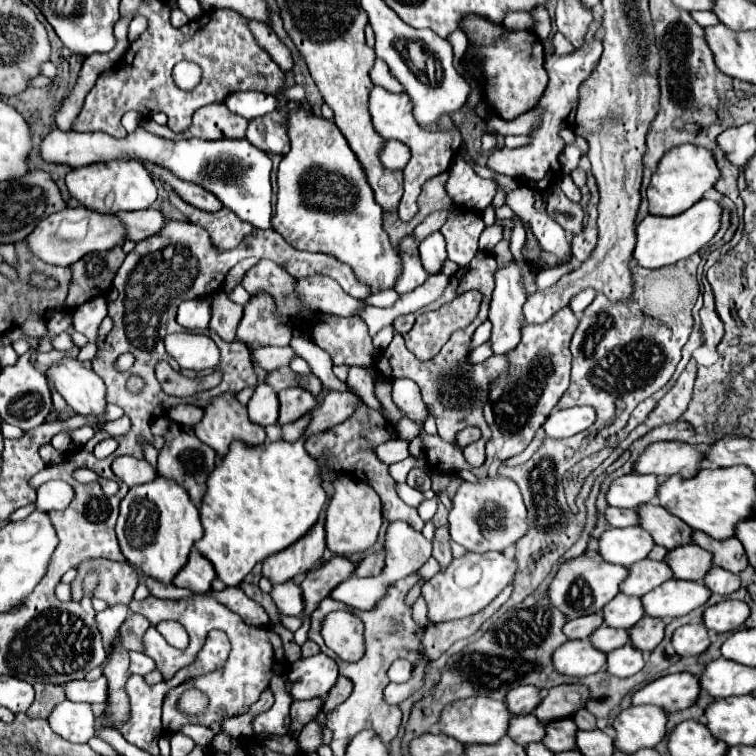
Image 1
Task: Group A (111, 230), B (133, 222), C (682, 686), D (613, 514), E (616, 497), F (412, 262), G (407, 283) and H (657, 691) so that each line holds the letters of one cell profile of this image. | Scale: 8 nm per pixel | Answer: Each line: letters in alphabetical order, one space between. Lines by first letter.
A
B
C H
D
E
F G

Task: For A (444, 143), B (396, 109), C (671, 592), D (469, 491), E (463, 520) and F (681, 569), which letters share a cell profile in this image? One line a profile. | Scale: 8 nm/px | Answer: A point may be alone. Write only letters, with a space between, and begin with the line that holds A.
A B
C
D E
F

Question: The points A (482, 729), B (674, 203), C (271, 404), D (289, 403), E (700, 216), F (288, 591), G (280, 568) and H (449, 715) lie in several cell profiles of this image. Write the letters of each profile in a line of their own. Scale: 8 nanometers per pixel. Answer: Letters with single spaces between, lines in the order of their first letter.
A H
B
C
D
E
F
G

